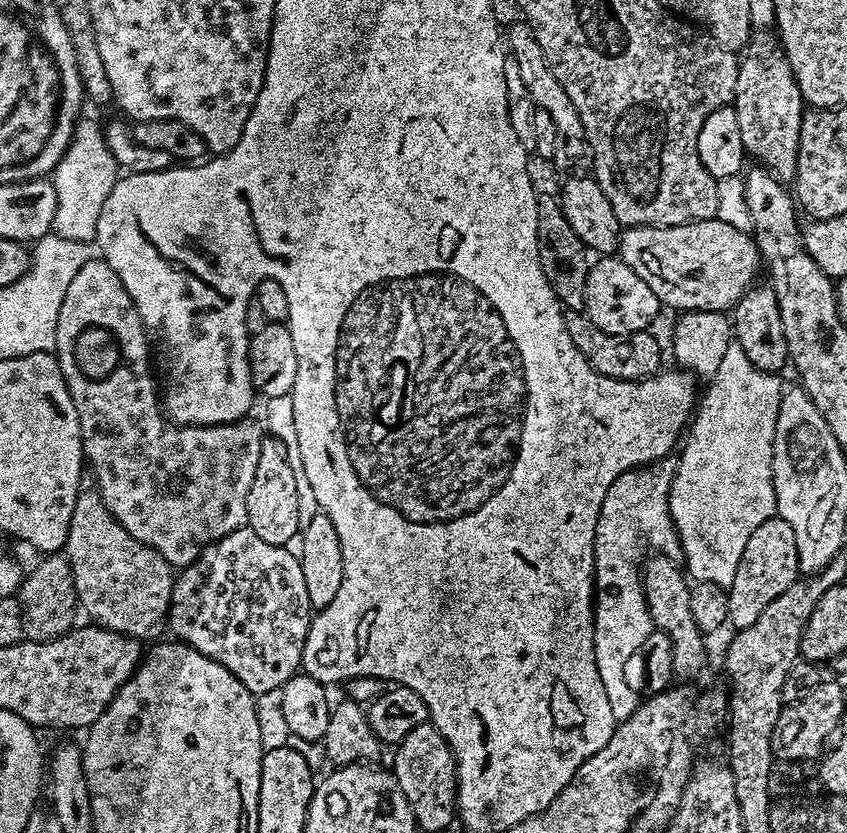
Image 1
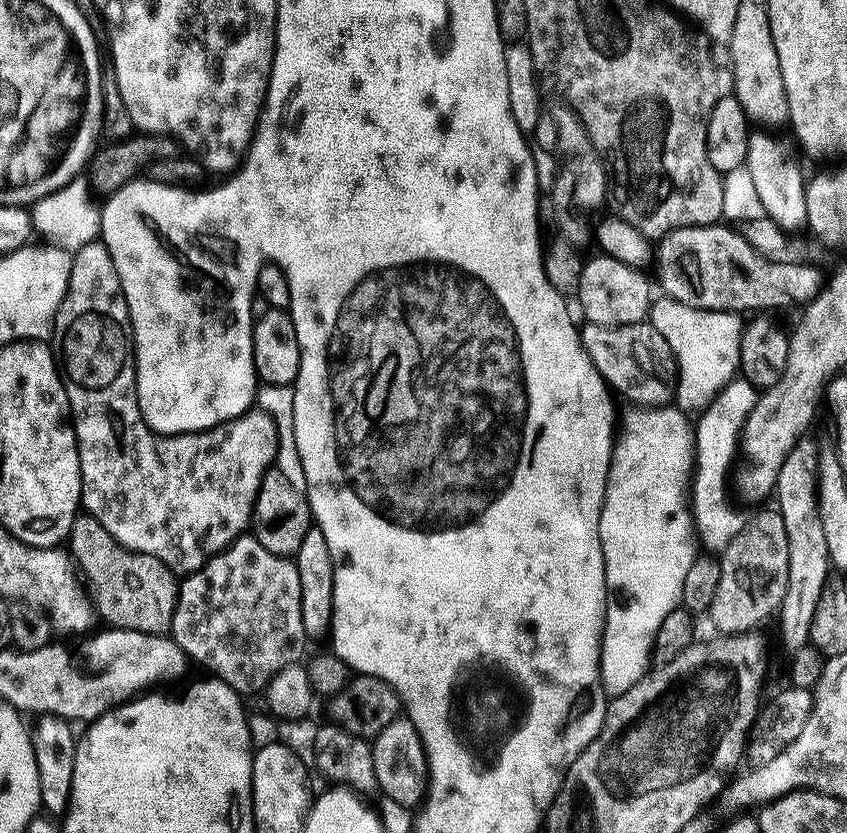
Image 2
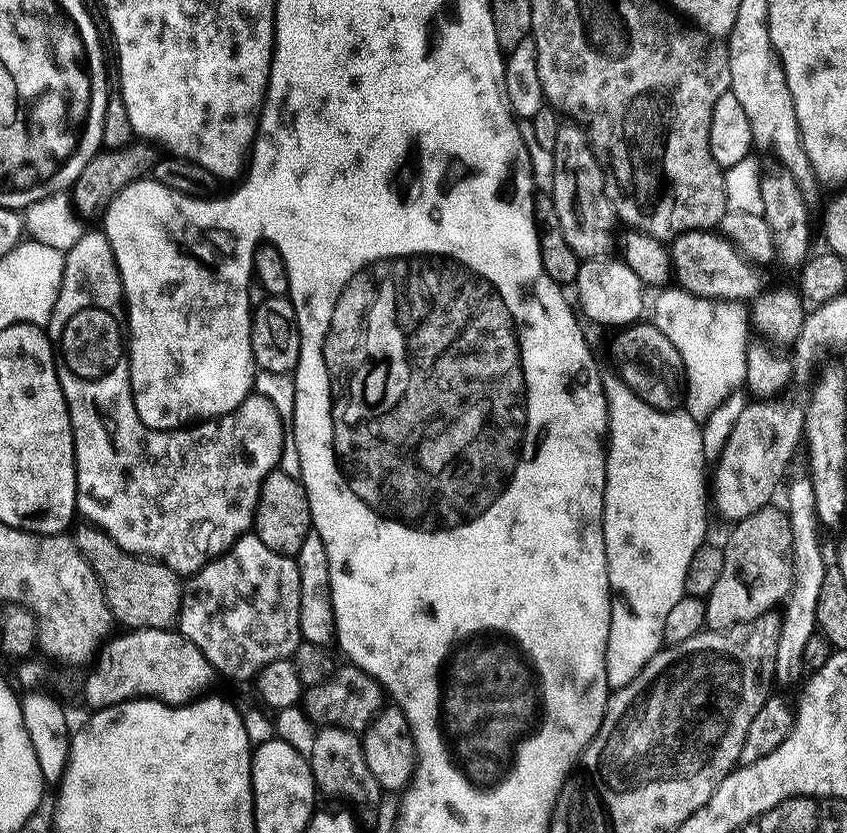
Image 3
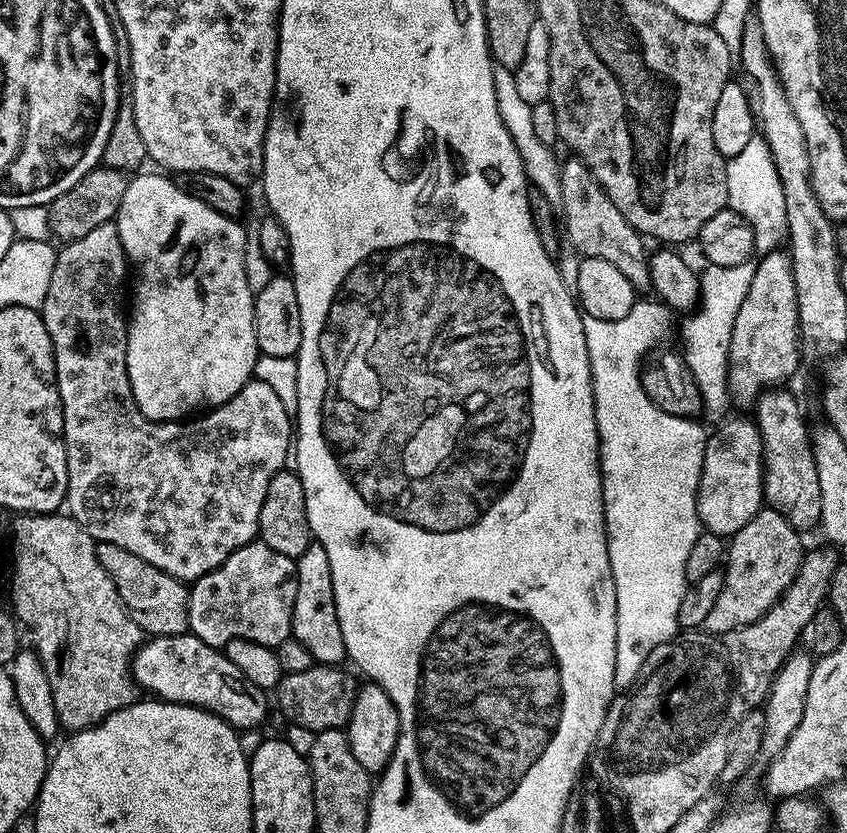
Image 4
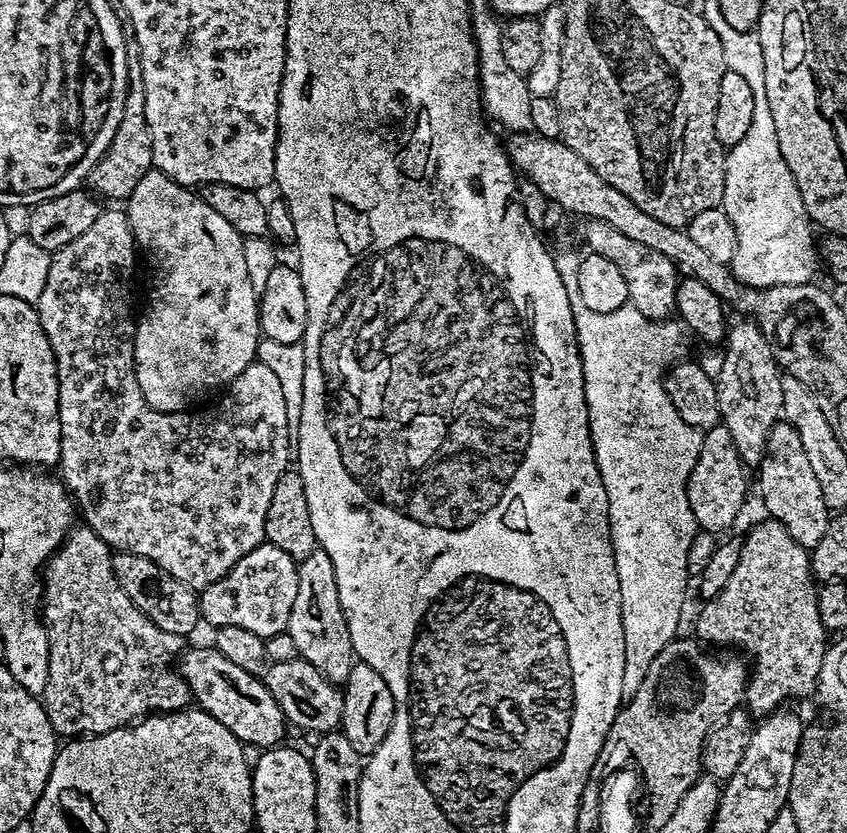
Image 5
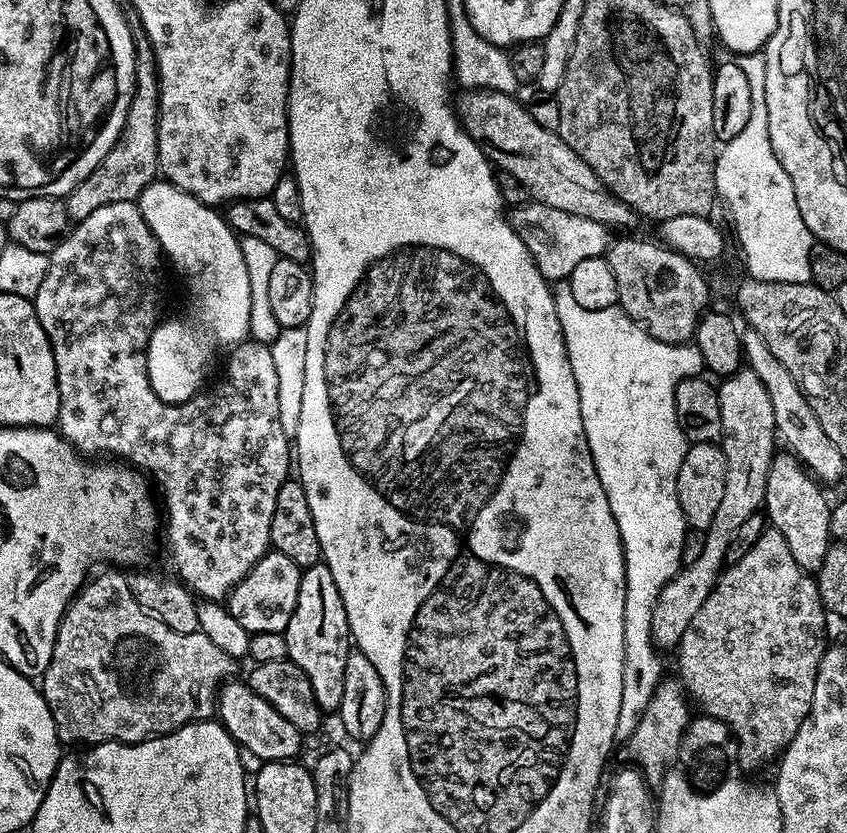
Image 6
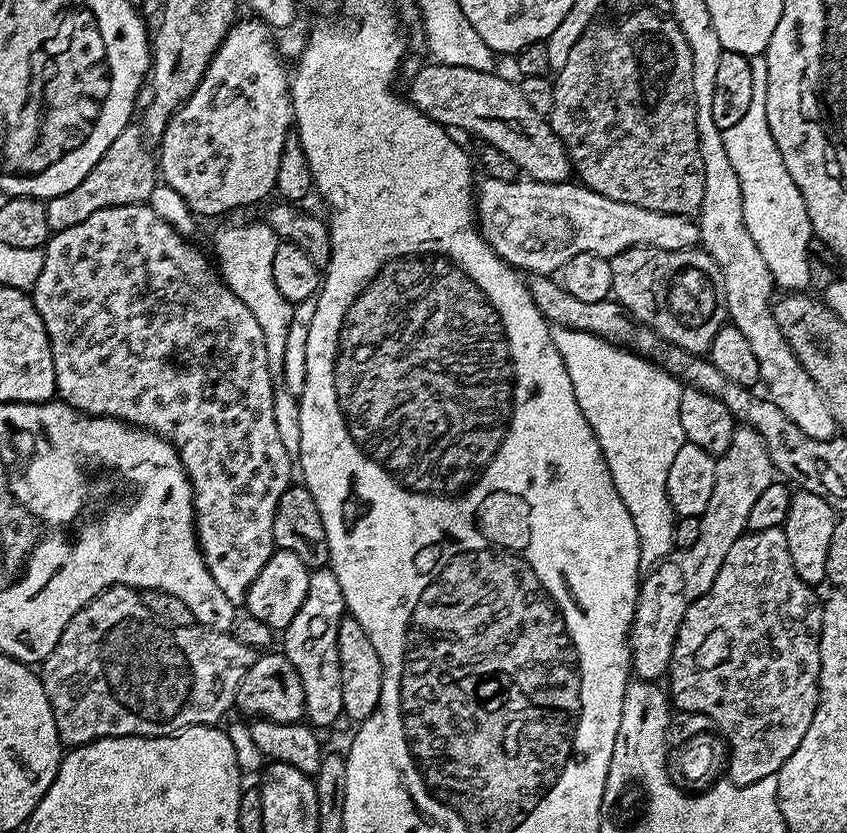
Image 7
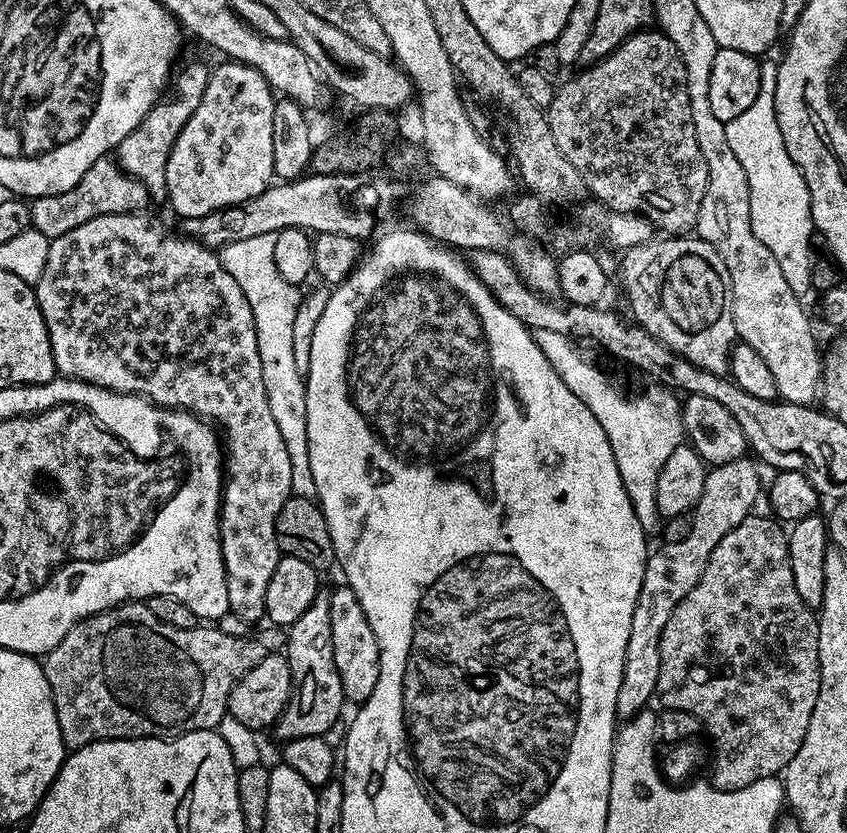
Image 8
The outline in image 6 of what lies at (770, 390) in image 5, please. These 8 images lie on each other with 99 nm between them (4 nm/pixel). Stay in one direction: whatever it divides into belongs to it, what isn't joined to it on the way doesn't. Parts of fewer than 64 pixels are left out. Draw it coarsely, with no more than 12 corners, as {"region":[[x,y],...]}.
{"region":[[751,368],[719,381],[726,492],[697,561],[668,580],[652,639],[679,649],[761,511],[778,448],[774,406]]}

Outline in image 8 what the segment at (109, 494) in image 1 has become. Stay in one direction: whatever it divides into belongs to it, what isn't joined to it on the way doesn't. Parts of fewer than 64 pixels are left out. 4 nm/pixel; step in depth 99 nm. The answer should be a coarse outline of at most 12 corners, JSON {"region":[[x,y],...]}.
{"region":[[147,211],[51,237],[56,370],[222,430],[228,611],[263,621],[290,453],[254,314]]}

